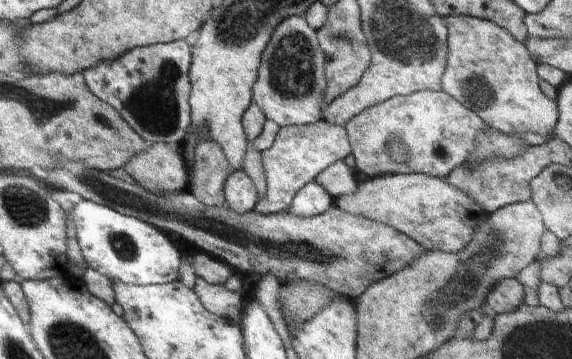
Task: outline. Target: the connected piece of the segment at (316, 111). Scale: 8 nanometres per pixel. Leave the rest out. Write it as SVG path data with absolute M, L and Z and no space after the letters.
M293 16L279 24L262 53L260 62L258 78L252 89L252 104L241 120L248 142L255 141L267 119L280 128L309 125L322 119L326 107L324 95L328 86L324 70L325 56L316 31L303 16Z

